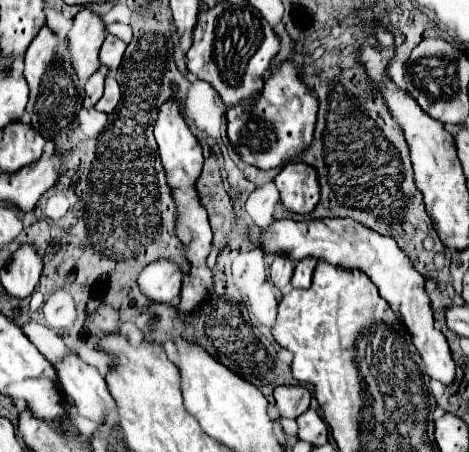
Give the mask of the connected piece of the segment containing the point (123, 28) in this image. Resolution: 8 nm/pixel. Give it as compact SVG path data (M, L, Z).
M111 23L111 25L107 25L107 29L109 29L111 35L119 37L119 39L125 41L125 43L129 43L129 41L133 39L133 33L131 33L131 27L129 27L129 25L123 25L123 23Z

